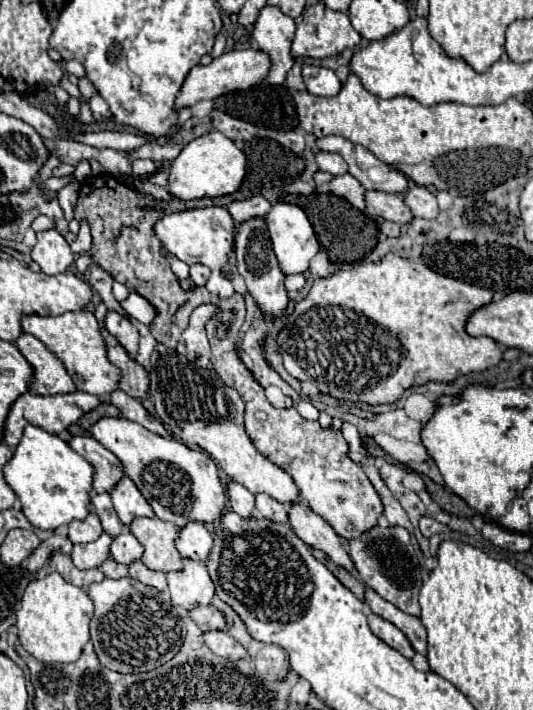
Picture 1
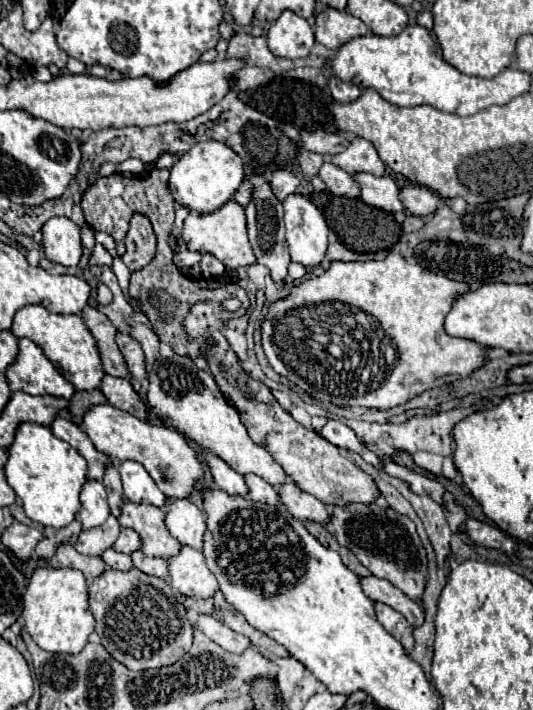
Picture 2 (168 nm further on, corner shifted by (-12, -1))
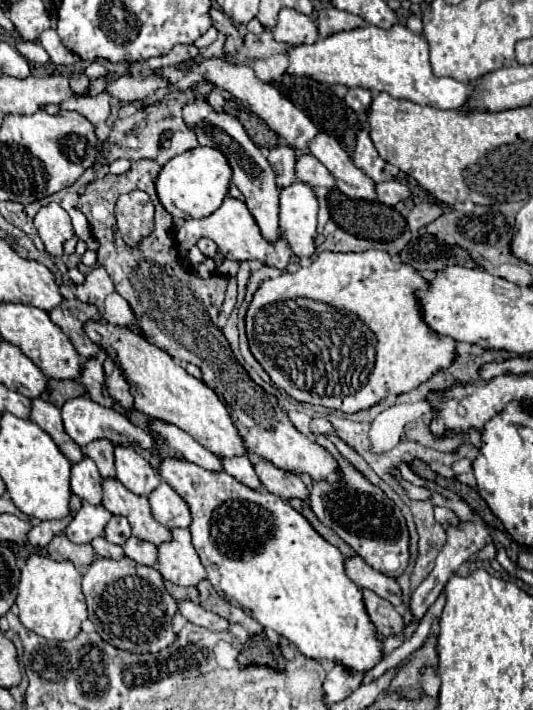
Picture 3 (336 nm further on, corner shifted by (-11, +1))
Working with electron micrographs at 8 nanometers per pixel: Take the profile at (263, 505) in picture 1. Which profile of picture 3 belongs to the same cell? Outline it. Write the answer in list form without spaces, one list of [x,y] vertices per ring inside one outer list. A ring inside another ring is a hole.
[[[231,457],[231,459],[221,459],[223,461],[223,469],[225,473],[229,473],[231,477],[235,477],[239,483],[251,487],[253,491],[261,491],[261,483],[259,477],[255,475],[253,463],[247,457]]]

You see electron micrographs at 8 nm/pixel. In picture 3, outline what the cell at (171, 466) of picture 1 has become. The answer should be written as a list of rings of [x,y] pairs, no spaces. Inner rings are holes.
[[[89,397],[69,399],[69,401],[63,405],[61,415],[63,415],[63,425],[65,425],[67,435],[69,435],[75,443],[79,443],[81,447],[85,447],[87,443],[91,443],[91,441],[95,441],[95,439],[109,439],[113,445],[125,445],[125,447],[137,445],[137,447],[141,447],[141,449],[145,449],[145,451],[157,447],[155,437],[153,437],[147,429],[143,429],[143,427],[139,427],[139,425],[133,425],[123,413],[119,413],[119,411],[115,411],[115,409],[109,409],[109,407],[103,407],[103,405],[95,403],[95,401],[89,399]]]

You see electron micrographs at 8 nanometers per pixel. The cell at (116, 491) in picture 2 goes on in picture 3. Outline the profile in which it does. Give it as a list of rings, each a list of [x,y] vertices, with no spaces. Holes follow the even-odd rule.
[[[97,439],[85,447],[85,455],[95,461],[101,477],[115,479],[115,457],[113,457],[113,445],[107,439]]]

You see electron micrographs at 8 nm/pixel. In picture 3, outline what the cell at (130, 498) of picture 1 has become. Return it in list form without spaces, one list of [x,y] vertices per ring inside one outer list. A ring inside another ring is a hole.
[[[115,447],[117,481],[121,481],[135,495],[149,495],[159,487],[159,473],[131,447]]]

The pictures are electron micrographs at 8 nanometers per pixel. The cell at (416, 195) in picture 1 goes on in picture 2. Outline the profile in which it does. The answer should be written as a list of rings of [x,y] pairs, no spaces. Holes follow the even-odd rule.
[[[406,185],[400,189],[400,201],[404,203],[406,211],[412,215],[426,217],[438,209],[438,203],[442,201],[434,191],[422,185]]]

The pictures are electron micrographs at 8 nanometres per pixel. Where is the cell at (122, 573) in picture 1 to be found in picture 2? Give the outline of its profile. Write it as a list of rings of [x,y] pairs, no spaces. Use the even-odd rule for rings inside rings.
[[[106,549],[100,557],[104,559],[104,563],[106,563],[110,569],[128,571],[128,569],[132,567],[132,559],[130,559],[130,555],[126,555],[126,553],[118,553],[118,551],[114,551],[114,549]]]

